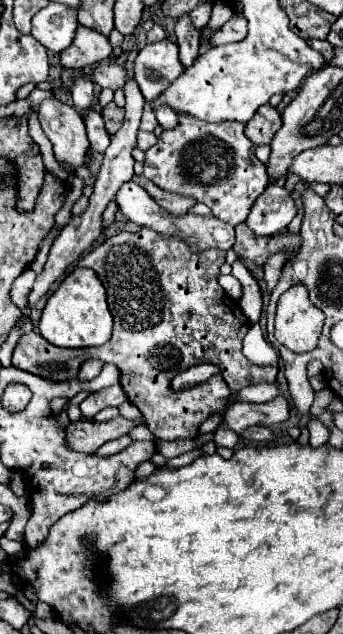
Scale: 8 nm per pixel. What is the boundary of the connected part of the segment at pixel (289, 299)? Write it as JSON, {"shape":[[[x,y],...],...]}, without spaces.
{"shape":[[[302,283],[286,291],[276,309],[276,339],[290,351],[312,351],[324,325],[324,313],[308,299]]]}

